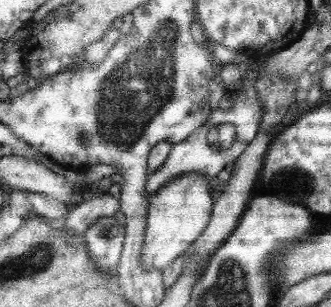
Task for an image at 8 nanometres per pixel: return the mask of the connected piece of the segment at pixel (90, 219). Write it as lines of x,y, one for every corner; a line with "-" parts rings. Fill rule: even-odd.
111,194
86,202
83,201
74,205
71,213
66,218
63,228
73,235
86,235
89,227
95,225
101,219
117,215
117,211
121,208
121,199
116,199

